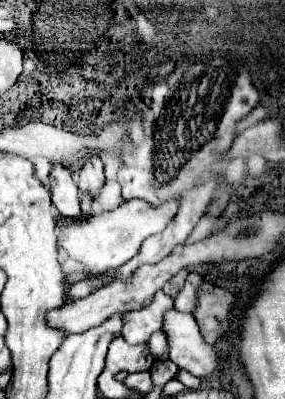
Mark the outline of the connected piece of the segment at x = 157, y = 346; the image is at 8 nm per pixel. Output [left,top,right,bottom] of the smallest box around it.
[148,331,168,361]

